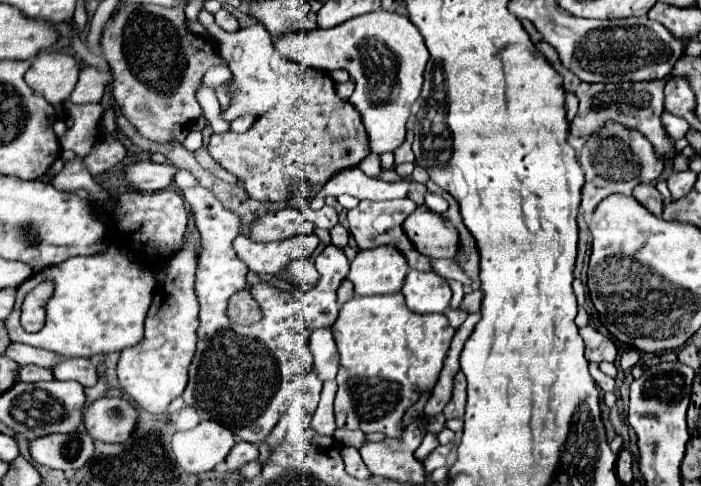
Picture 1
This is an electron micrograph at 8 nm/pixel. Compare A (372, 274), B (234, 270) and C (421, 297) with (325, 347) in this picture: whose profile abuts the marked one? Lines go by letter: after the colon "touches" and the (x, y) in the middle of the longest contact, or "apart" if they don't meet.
A: apart
B: touches (309, 342)
C: apart

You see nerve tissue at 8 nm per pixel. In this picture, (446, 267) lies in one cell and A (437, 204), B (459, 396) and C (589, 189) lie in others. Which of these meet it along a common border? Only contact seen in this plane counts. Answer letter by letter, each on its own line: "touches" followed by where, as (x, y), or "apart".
A: apart
B: apart
C: apart

